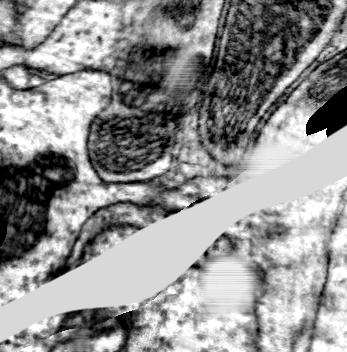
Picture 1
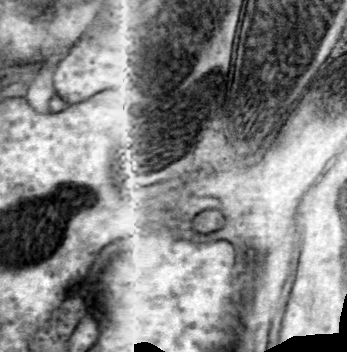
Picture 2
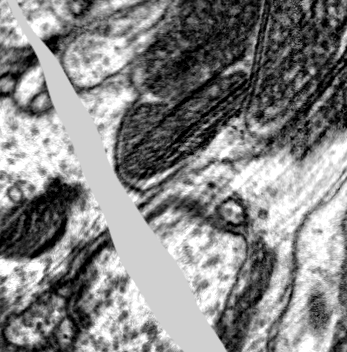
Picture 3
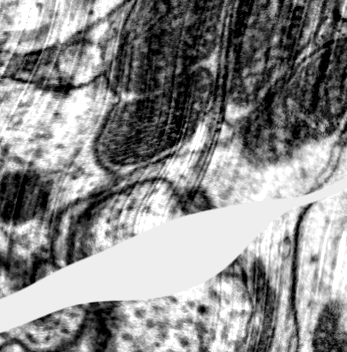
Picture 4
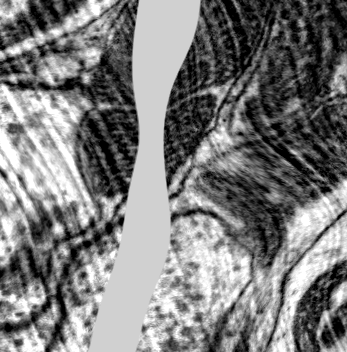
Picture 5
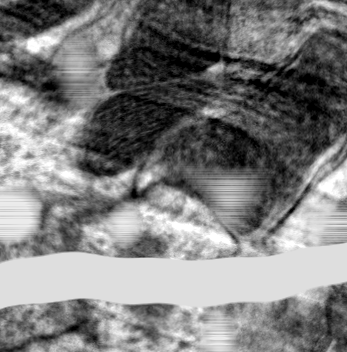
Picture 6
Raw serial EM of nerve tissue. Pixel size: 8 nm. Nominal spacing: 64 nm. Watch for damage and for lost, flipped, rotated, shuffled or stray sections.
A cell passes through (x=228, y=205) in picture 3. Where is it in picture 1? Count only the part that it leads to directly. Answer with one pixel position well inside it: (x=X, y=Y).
(x=217, y=248)

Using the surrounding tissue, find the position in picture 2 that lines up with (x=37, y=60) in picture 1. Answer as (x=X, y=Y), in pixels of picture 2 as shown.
(x=57, y=81)

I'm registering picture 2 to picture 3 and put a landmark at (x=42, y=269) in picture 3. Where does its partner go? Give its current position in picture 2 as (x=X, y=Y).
(x=47, y=275)

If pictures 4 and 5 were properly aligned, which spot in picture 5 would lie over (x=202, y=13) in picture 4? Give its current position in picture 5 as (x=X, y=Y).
(x=234, y=41)

